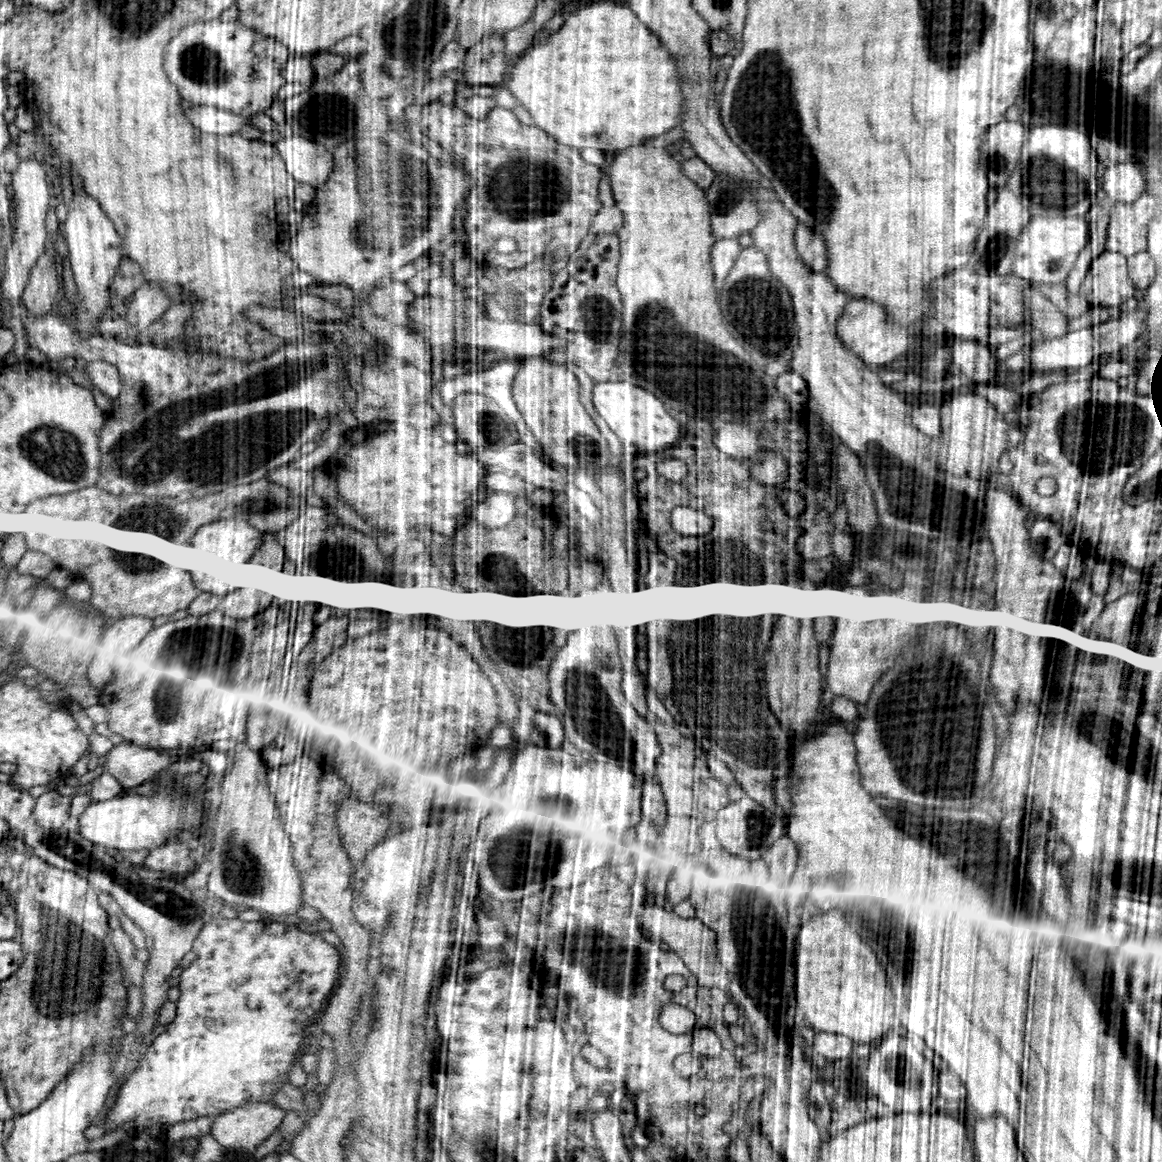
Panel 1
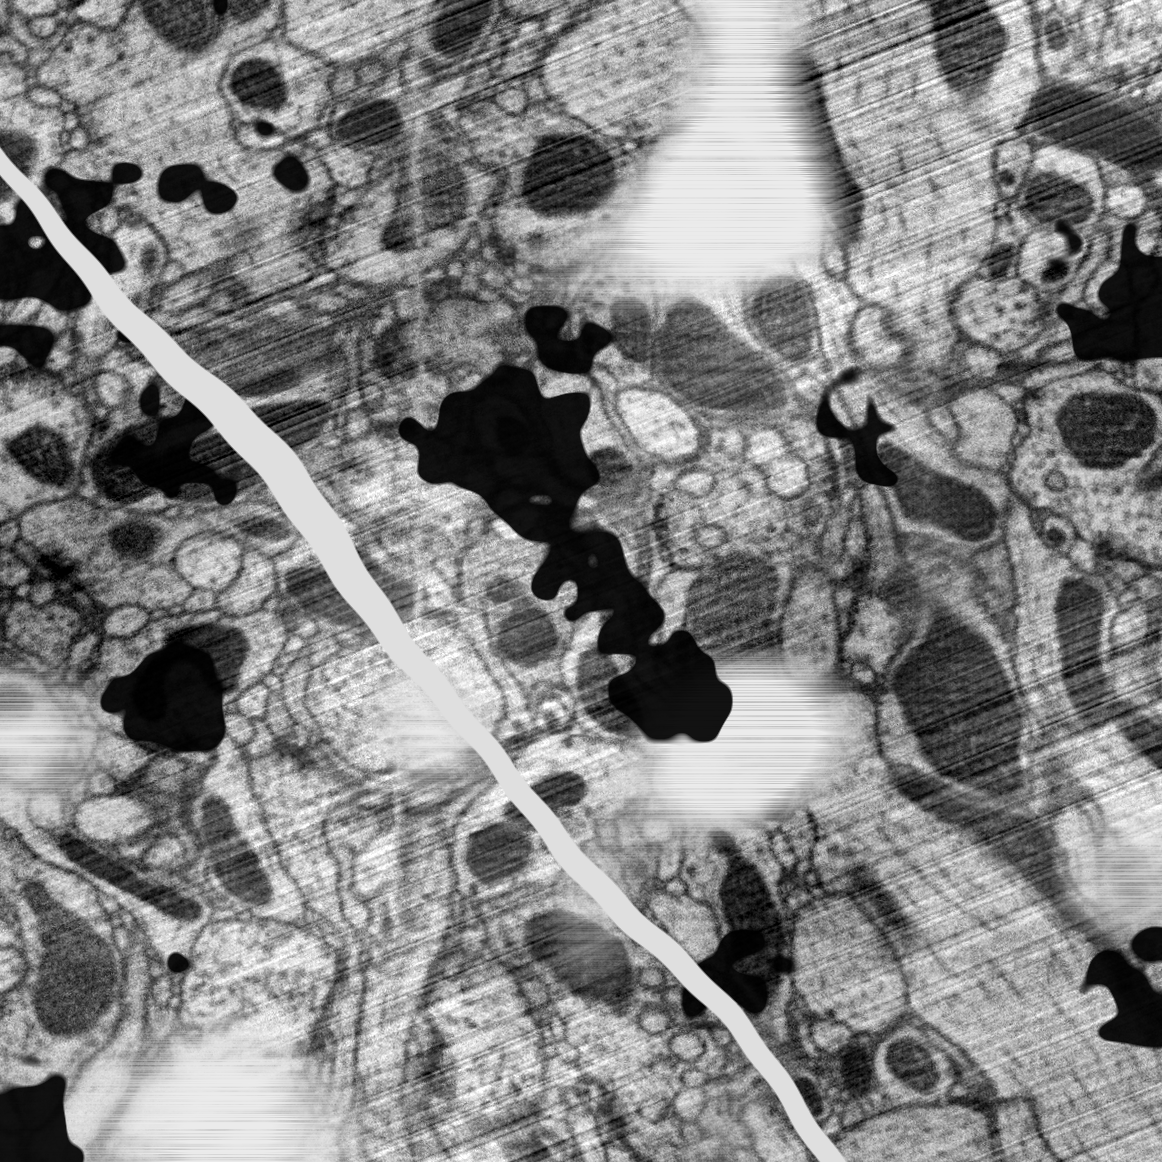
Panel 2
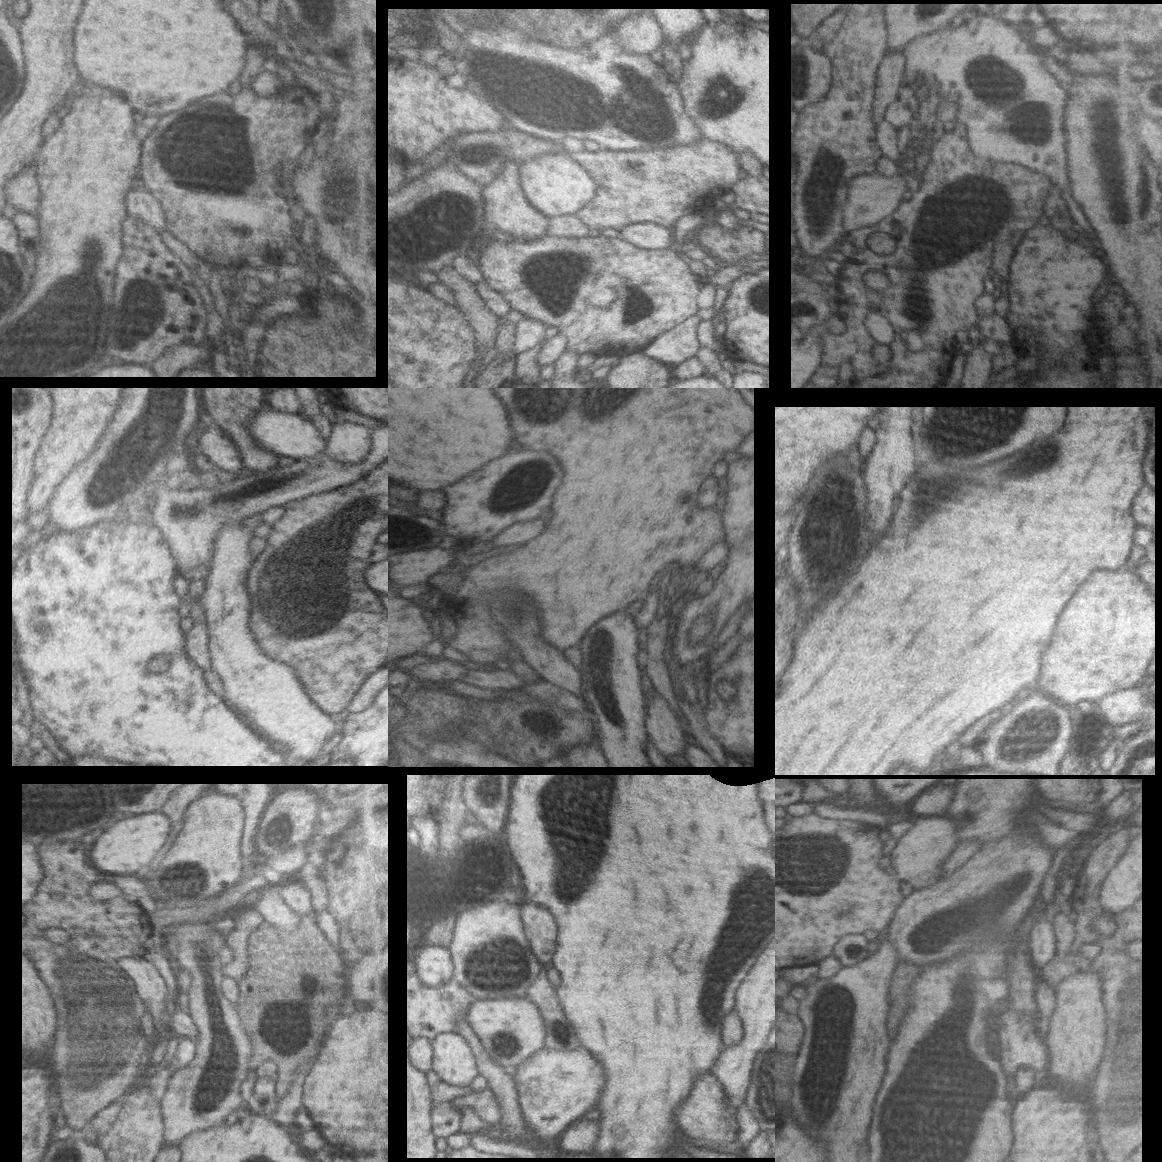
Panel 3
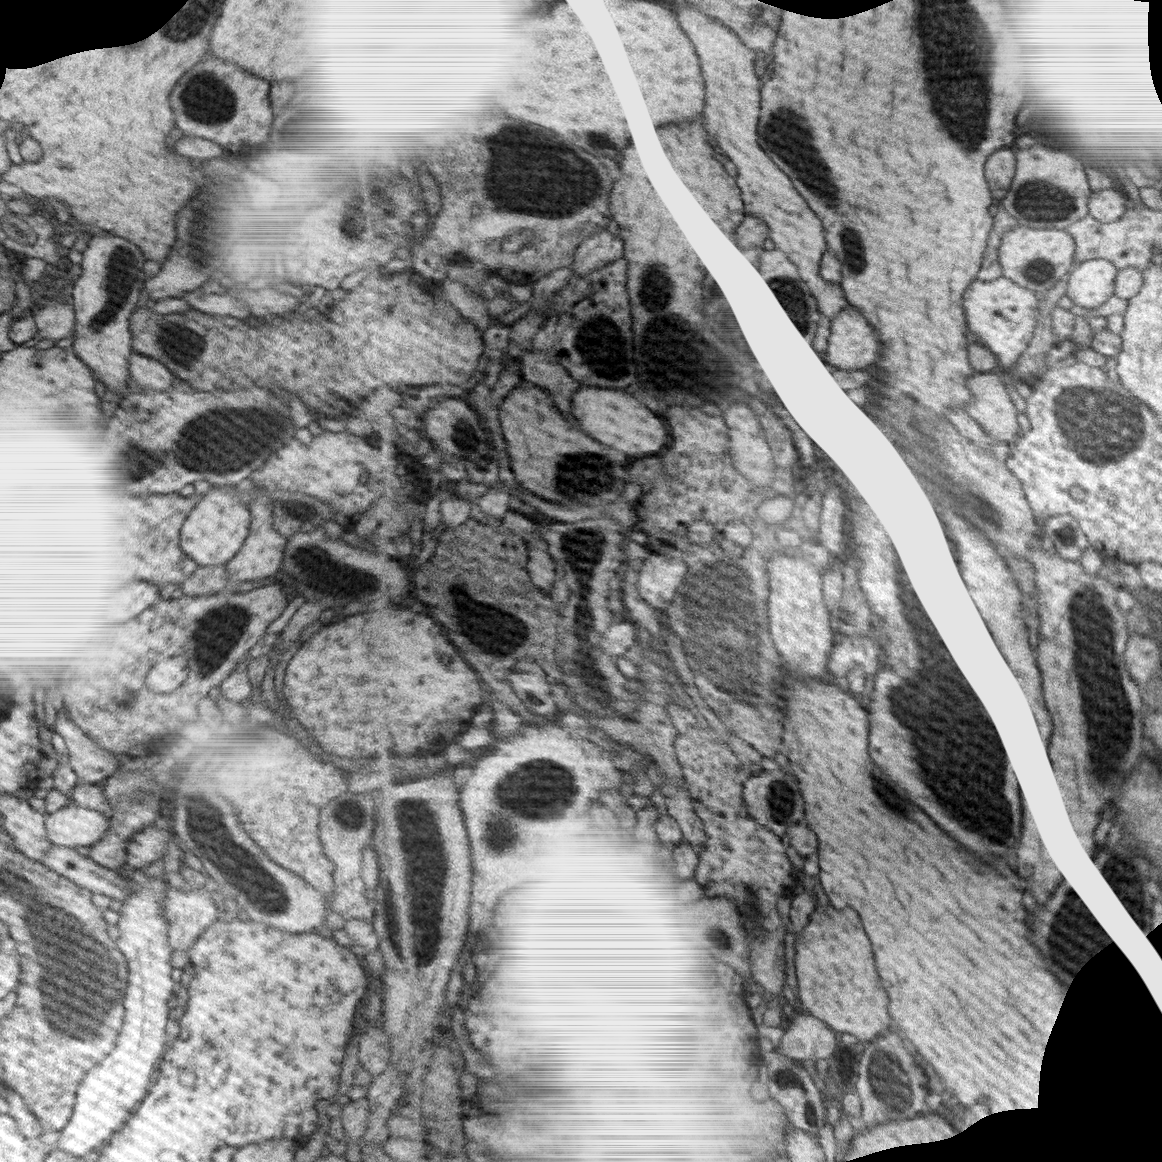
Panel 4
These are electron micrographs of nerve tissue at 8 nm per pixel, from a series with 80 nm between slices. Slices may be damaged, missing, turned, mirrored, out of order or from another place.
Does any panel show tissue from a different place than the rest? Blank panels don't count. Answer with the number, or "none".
none

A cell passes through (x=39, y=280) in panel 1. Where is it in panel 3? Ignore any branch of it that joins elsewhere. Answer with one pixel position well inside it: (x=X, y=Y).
(x=664, y=731)

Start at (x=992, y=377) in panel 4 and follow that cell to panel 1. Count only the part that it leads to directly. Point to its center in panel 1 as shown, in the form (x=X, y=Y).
(x=975, y=436)

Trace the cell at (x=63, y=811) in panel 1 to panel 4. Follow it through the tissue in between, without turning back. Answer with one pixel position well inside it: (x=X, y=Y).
(x=25, y=827)

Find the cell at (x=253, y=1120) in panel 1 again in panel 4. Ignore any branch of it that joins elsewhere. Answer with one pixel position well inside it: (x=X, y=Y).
(x=262, y=1159)

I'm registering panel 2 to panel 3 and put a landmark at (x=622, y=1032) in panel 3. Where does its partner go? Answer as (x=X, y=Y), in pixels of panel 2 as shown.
(x=941, y=266)

